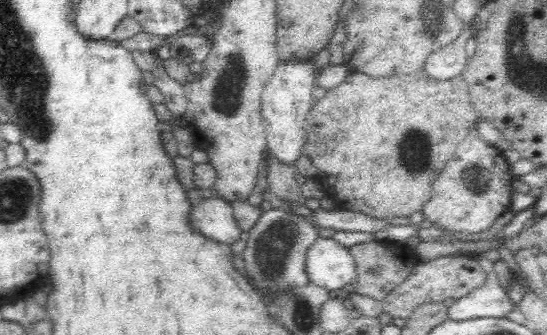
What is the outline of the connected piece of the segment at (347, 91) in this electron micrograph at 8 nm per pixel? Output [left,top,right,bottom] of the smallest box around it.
[301,67,477,221]

